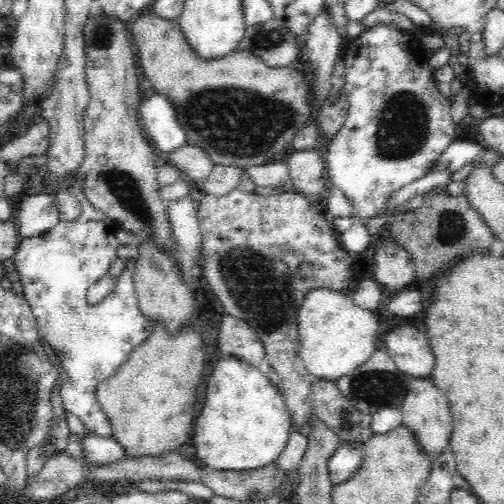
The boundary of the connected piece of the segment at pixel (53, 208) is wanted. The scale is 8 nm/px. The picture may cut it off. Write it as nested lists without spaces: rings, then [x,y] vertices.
[[[50,194],[28,196],[16,212],[16,228],[22,240],[46,236],[52,228],[56,228],[58,222],[62,222],[60,212],[54,202],[54,196]]]

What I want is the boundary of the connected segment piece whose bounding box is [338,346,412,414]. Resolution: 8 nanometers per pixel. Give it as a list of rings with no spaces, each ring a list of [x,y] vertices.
[[[380,346],[366,364],[362,364],[360,368],[356,368],[356,372],[350,372],[338,380],[338,390],[358,408],[360,414],[374,414],[380,408],[400,408],[402,410],[410,380],[412,376],[400,372],[396,368],[394,358]]]

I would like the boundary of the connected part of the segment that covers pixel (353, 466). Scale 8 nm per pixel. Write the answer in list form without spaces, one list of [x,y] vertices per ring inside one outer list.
[[[356,444],[338,446],[338,450],[328,460],[330,482],[334,486],[344,484],[358,472],[360,464],[362,464],[362,448],[360,446],[356,446]]]

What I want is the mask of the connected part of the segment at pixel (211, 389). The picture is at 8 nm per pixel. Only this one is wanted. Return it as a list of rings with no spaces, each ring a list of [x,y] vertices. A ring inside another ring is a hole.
[[[222,356],[208,378],[208,396],[194,426],[196,454],[206,468],[218,472],[246,472],[274,464],[288,446],[290,412],[280,386],[274,386],[260,368]]]

